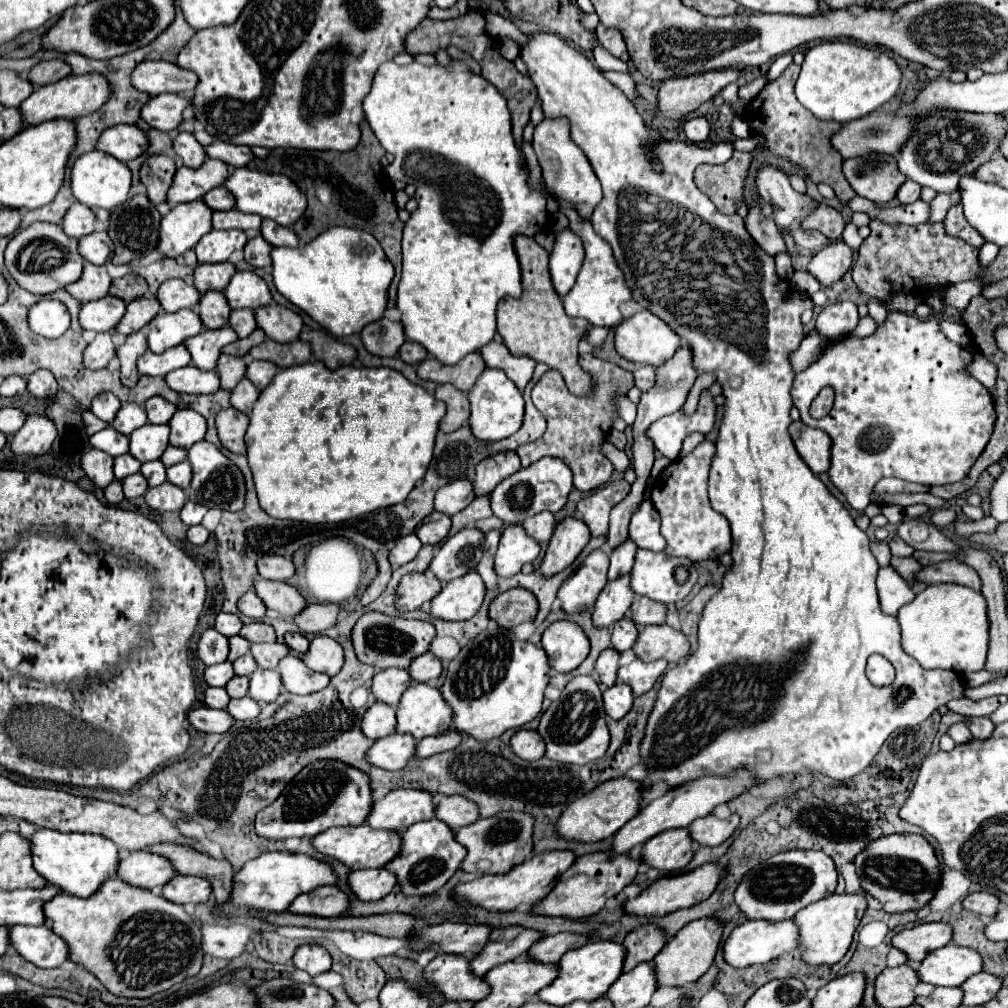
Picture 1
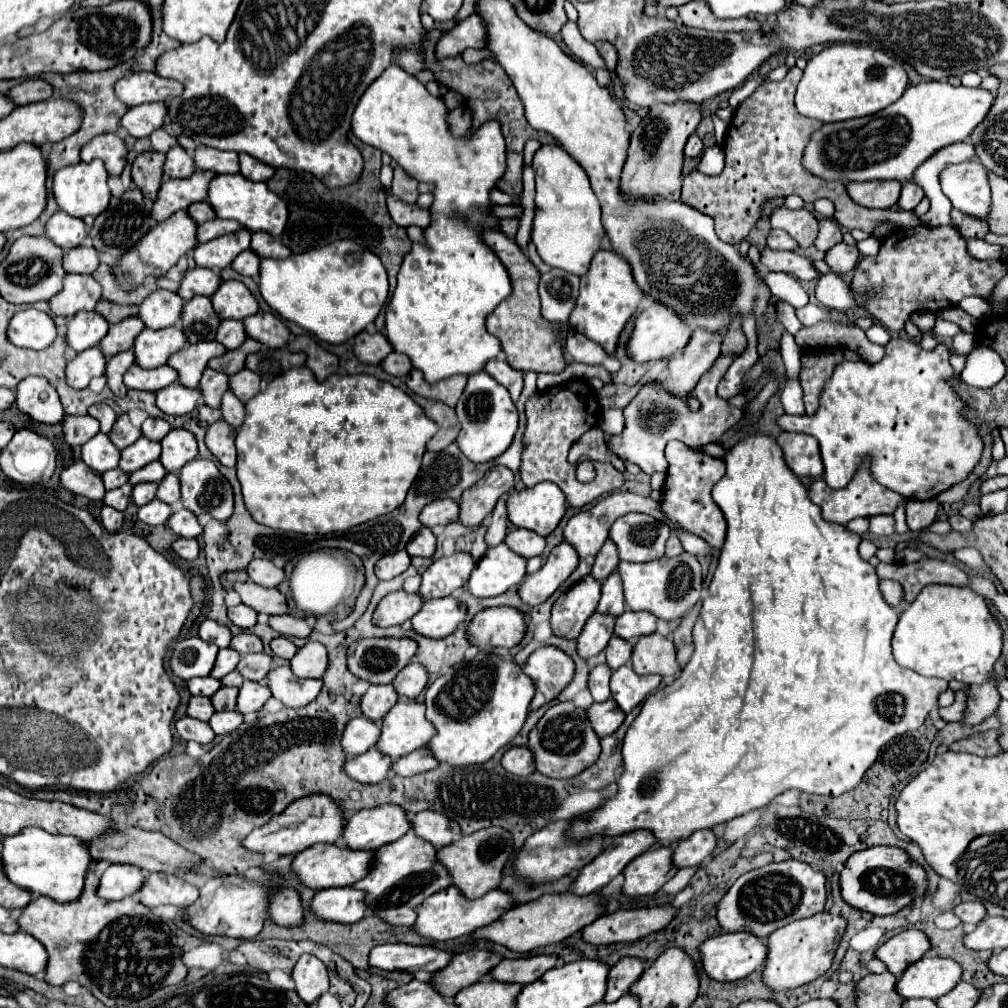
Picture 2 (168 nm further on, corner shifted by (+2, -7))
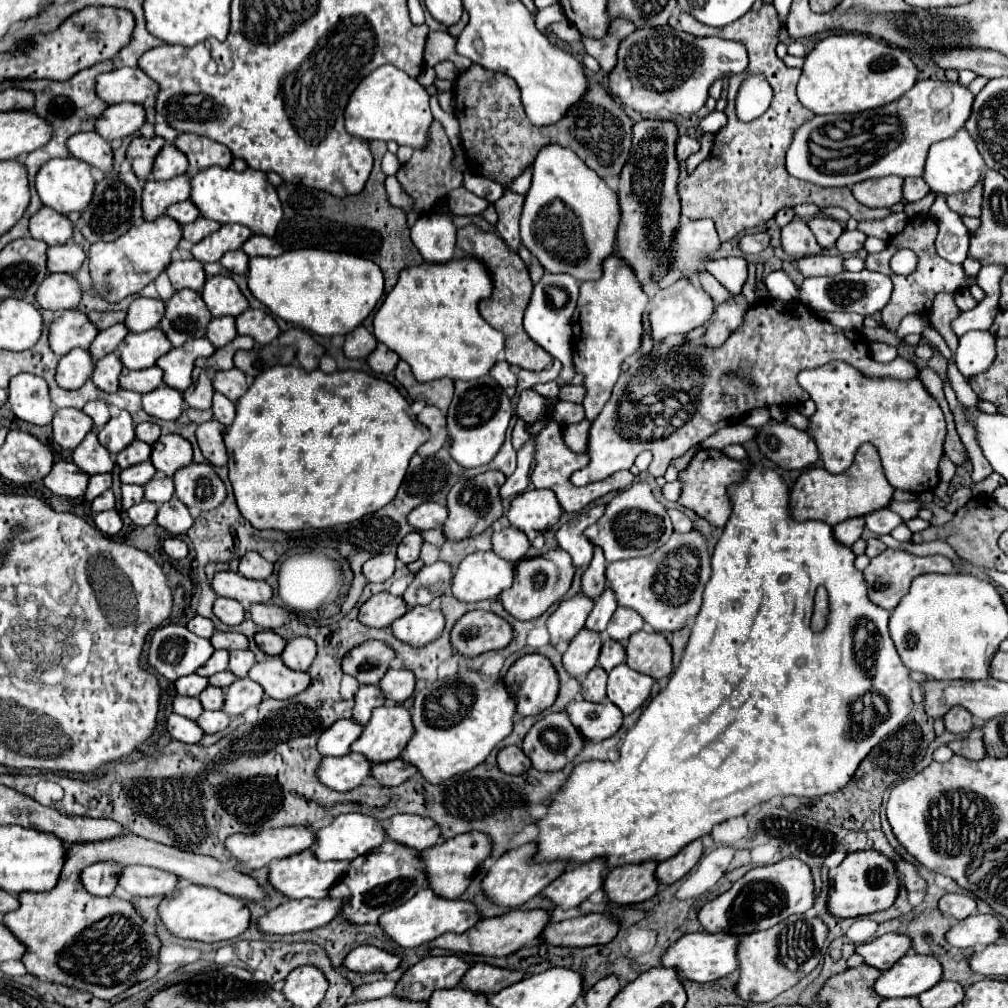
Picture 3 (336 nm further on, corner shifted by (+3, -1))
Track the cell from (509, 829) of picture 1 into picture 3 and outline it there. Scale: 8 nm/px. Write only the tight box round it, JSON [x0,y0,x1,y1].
[421,831,493,899]

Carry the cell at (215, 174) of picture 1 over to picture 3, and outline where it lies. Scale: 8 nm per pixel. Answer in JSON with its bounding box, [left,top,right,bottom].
[143,173,193,221]

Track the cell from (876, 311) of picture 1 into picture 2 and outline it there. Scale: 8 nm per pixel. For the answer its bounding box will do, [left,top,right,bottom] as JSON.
[866,323,890,345]

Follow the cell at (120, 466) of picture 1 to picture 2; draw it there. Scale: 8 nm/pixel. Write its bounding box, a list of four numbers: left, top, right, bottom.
[102,469,128,491]

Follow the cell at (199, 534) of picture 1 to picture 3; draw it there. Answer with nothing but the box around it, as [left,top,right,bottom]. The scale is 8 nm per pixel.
[163,537,189,559]

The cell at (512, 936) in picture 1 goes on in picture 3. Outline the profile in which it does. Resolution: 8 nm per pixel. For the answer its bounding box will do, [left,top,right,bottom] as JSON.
[395,955,471,999]

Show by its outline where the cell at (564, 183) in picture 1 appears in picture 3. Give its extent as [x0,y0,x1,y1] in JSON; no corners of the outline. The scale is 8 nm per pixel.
[521,145,619,281]

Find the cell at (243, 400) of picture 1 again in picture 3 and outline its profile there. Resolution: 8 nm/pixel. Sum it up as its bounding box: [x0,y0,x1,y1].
[213,393,235,427]

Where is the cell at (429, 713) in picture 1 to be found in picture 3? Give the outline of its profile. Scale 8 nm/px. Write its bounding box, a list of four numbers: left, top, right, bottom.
[351,705,413,765]

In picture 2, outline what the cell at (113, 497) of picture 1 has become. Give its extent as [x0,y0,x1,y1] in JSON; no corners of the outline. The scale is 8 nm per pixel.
[100,507,122,531]

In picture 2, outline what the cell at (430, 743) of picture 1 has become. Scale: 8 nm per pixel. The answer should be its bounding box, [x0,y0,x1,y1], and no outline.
[392,747,438,777]

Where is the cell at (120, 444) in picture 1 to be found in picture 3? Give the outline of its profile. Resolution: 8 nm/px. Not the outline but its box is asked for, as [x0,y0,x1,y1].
[73,431,115,475]

